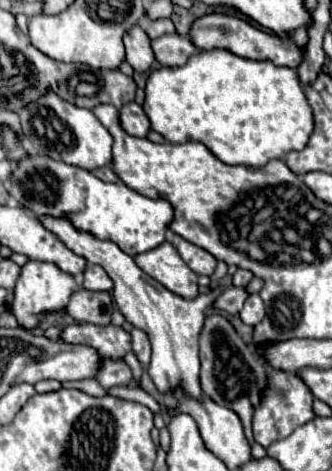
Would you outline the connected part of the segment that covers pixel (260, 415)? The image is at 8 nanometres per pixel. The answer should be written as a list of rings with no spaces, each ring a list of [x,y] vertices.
[[[268,367],[266,387],[262,391],[262,399],[254,407],[254,419],[252,419],[254,441],[258,445],[262,445],[264,449],[268,449],[268,445],[272,445],[278,439],[288,437],[296,427],[316,419],[316,413],[312,409],[312,401],[314,401],[314,395],[300,375],[292,375],[292,373]]]

